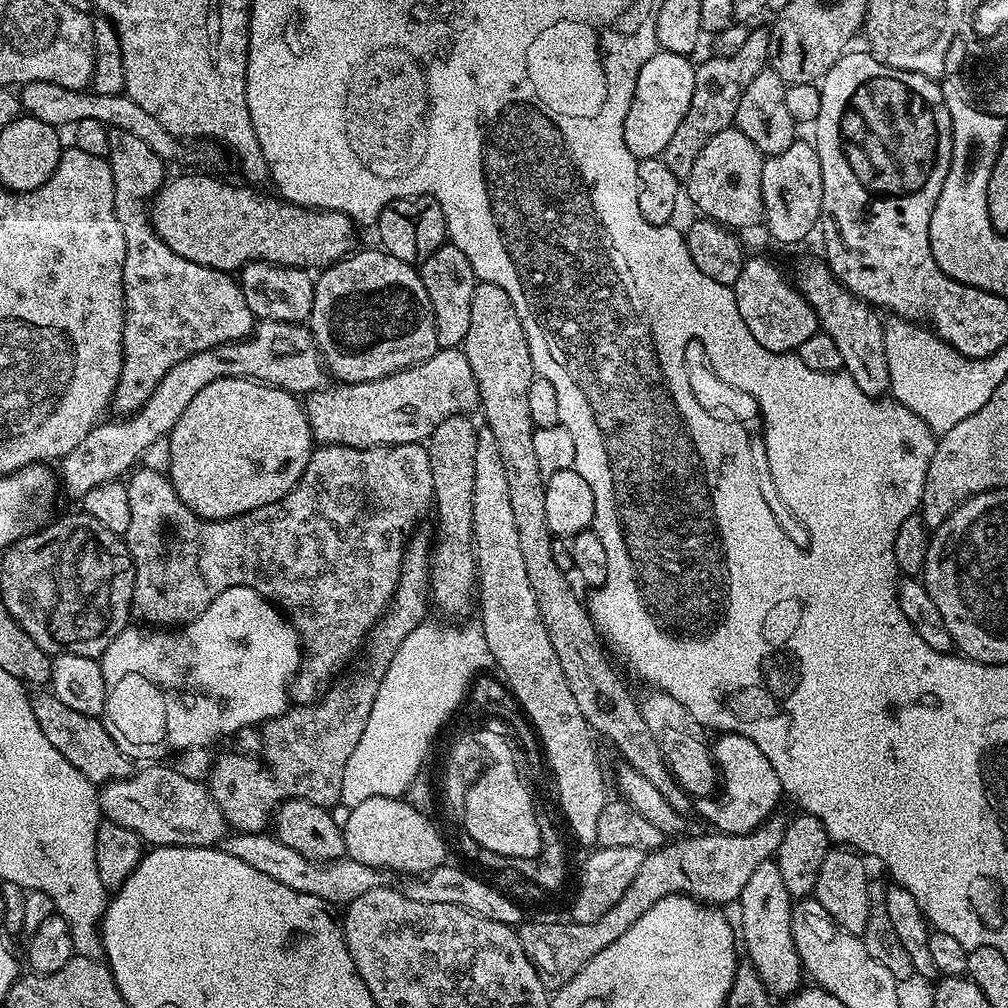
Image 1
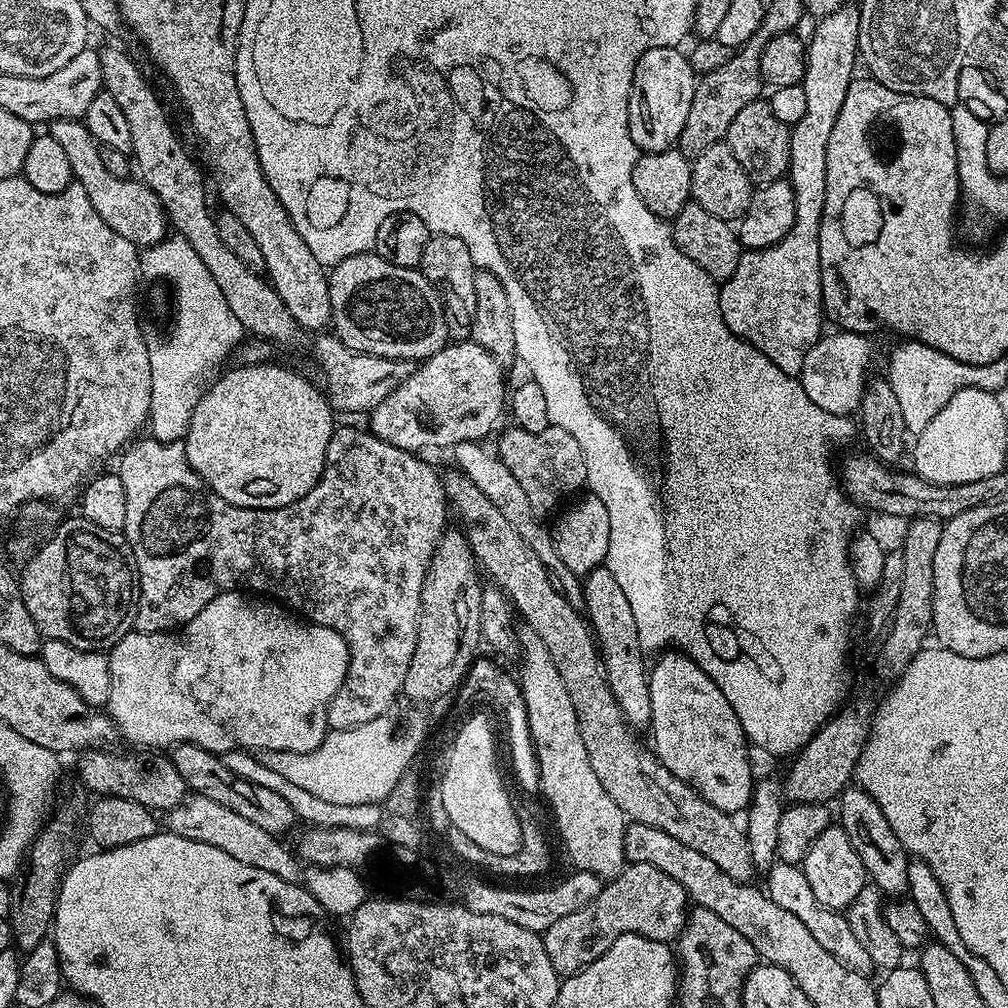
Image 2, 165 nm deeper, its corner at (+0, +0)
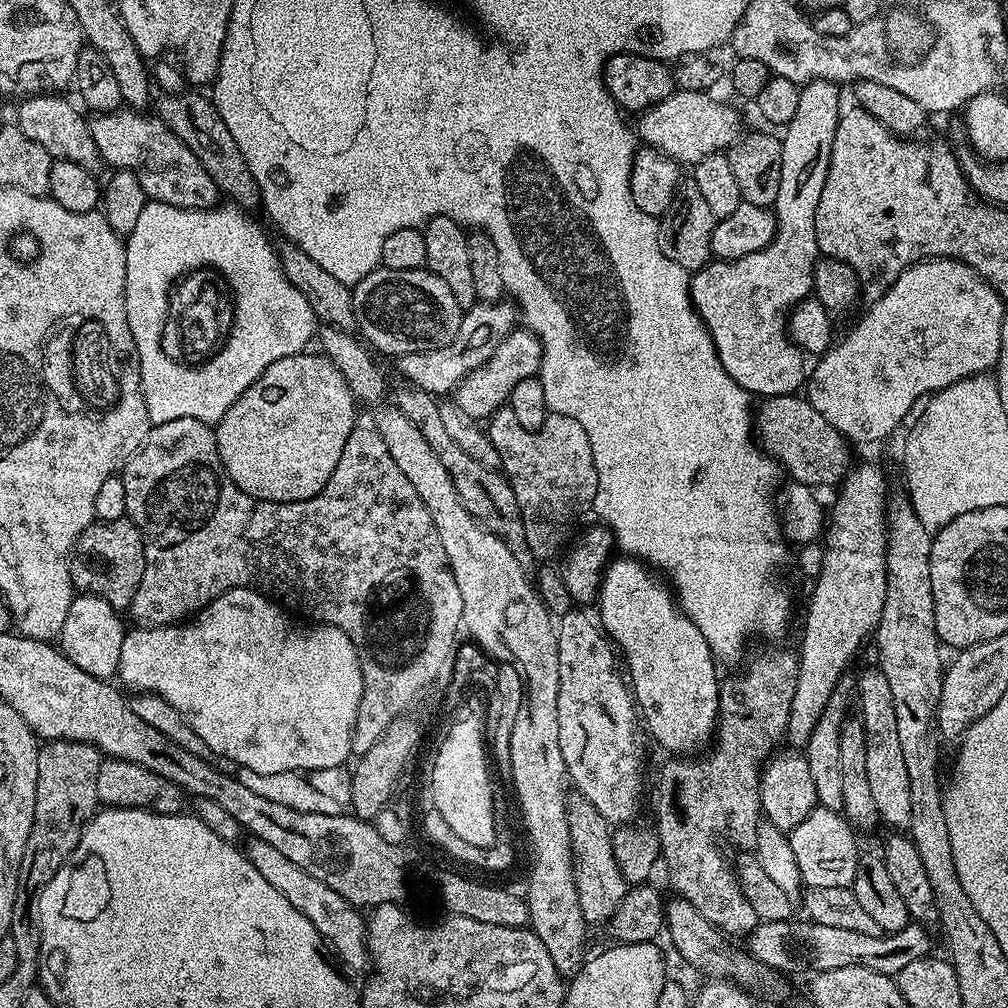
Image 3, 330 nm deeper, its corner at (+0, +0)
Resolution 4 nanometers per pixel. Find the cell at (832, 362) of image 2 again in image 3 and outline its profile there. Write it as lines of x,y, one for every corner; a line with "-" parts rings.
933,258
911,264
883,296
867,307
868,313
841,340
839,337
813,368
811,365
806,380
806,399
853,445
886,439
907,418
916,400
923,401
952,383
987,373
1000,360
1005,301
961,260

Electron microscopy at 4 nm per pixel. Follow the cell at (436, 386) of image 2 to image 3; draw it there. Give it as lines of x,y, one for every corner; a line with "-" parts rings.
523,326
513,327
498,350
494,350
494,354
490,354
490,358
486,358
486,362
482,362
478,370
471,372
457,386
454,403
462,408
463,413
470,414
470,418
479,422
487,421
499,408
507,405
514,386
518,386
522,378
530,378
539,373
541,362
542,346
538,337

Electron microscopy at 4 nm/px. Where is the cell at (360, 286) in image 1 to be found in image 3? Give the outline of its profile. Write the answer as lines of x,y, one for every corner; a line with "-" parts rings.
378,267
355,284
352,301
356,315
355,327
360,328
361,332
359,335
377,353
385,352
393,358
405,356
408,352
441,348
458,334
462,310
458,302
454,302
450,286
424,268
390,270

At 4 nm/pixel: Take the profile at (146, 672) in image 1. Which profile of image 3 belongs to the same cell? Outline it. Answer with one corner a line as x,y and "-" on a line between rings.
235,588
214,598
187,622
167,624
165,628
136,626
133,629
133,632
131,629
124,633
118,673
119,683
125,689
136,688
132,690
137,693
152,692
156,696
166,698
166,702
170,702
174,710
184,715
186,722
194,730
194,734
198,734
198,738
206,742
209,753
217,752
218,755
233,760
240,768
258,770
258,774
282,774
283,772
311,774
323,768
339,768
349,763
348,756
353,755
352,731
358,716
358,706
362,702
364,675
354,642
350,642
350,638
341,628
319,622
313,624
301,622
289,615
275,600
265,596
262,592
257,592
255,588

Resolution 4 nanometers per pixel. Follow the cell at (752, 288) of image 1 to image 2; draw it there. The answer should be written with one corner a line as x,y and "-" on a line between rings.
845,2
836,13
822,17
815,21
816,29
812,32
812,41
809,39
806,44
806,55
804,58
804,79
802,81
806,90
806,114
802,114
802,119
796,124
791,125
790,131
790,162
786,178
792,184
794,190
794,226
790,230
790,234
786,234
786,238
782,238
776,244
771,244
768,248
749,248
741,251
740,261
738,262
738,270
734,270
734,274
729,280
723,281
719,285
720,290
720,309
722,310
722,318
726,322
726,326
739,336
740,339
748,341
754,345
756,349
766,358
770,358
770,362
774,362
774,366
778,366
778,370
782,370
788,376
799,377
802,370
802,362
806,362
806,354
810,350
810,346
814,346
816,341
822,335
820,327
826,324
824,315
824,305
820,303
822,298
822,278
820,277
820,255
818,254
818,234
822,226
822,210
826,206
826,146
830,142
830,130
834,130
834,122
838,118
838,110
842,110
842,102
846,102
846,90
851,86
854,79
852,71
856,68
856,60
858,61
858,53
860,50
860,8
852,5
851,2

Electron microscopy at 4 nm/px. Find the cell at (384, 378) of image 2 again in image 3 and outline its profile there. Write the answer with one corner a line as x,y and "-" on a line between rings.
501,298
495,302
478,302
473,308
467,309
467,311
461,315
458,334
449,344
441,348
435,348
434,350
426,350
425,352
408,352
405,356
399,357
398,364
400,364
400,372
408,379
405,381
407,381
411,387
426,390
431,396
437,398
447,397
455,391
457,386
459,386
471,372
478,370
478,366
482,366
482,362
486,362
486,358
490,358
490,354
494,354
494,350
498,350
498,346
512,332
517,320
517,305
509,302
507,299

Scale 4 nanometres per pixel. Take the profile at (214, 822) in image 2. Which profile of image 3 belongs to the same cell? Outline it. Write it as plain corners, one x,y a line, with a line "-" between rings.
255,838
247,842
249,844
248,848
246,847
246,855
254,870
258,870
258,874
262,874
262,878
266,878
266,882
270,882
270,886
274,886
274,890
278,890
278,894
282,894
286,902
290,902
290,906
294,906
302,914
306,914
306,918
310,918
314,930
318,930
321,941
328,943
329,940
336,947
341,965
344,963
354,975
363,977
369,971
370,957
368,930
361,909
346,902
346,898
338,894
338,890
330,890
326,882
318,882
318,878
306,874
302,866
294,866
294,862
284,857
275,846
270,846
270,842
262,842

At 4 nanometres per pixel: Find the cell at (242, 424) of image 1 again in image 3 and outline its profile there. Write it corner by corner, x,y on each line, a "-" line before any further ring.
305,350
296,352
293,356
278,358
278,362
264,368
263,374
228,407
226,414
215,425
216,449
220,455
222,466
234,482
234,486
238,486
238,490
250,494
256,500
289,504
290,502
314,498
314,494
318,494
326,486
326,482
330,482
330,474
334,474
334,466
338,466
338,458
342,458
342,450
346,450
346,438
350,438
352,431
358,427
356,407
358,407
358,401
353,396
342,370
338,370
338,366
328,360
327,356
323,354
315,356
312,350

